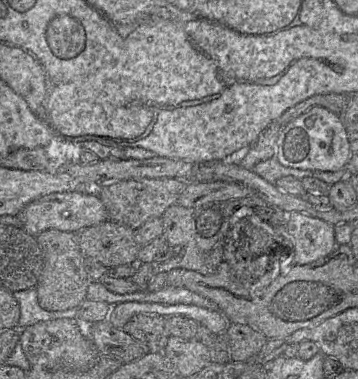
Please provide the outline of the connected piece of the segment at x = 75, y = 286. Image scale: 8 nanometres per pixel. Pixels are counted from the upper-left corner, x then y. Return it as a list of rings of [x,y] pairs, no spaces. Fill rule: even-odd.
[[[48,229],[35,237],[43,255],[43,269],[36,285],[38,305],[50,312],[79,307],[86,299],[90,279],[83,266],[84,257],[76,241],[76,233]]]

